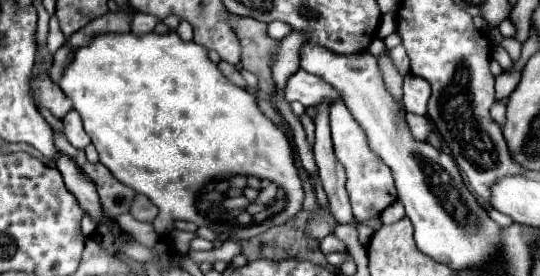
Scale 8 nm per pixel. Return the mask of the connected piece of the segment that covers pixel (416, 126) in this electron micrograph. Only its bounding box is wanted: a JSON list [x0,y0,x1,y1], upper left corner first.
[406,113,432,141]

